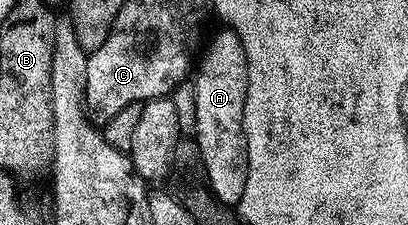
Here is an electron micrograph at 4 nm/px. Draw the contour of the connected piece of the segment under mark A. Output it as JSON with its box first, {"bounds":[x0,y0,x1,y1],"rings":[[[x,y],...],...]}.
{"bounds":[192,27,248,207],"rings":[[[222,27],[211,39],[200,61],[201,57],[192,77],[196,91],[196,131],[192,137],[200,147],[212,191],[225,205],[234,207],[244,195],[244,183],[248,179],[248,147],[244,135],[248,63],[240,39],[229,27]]]}

